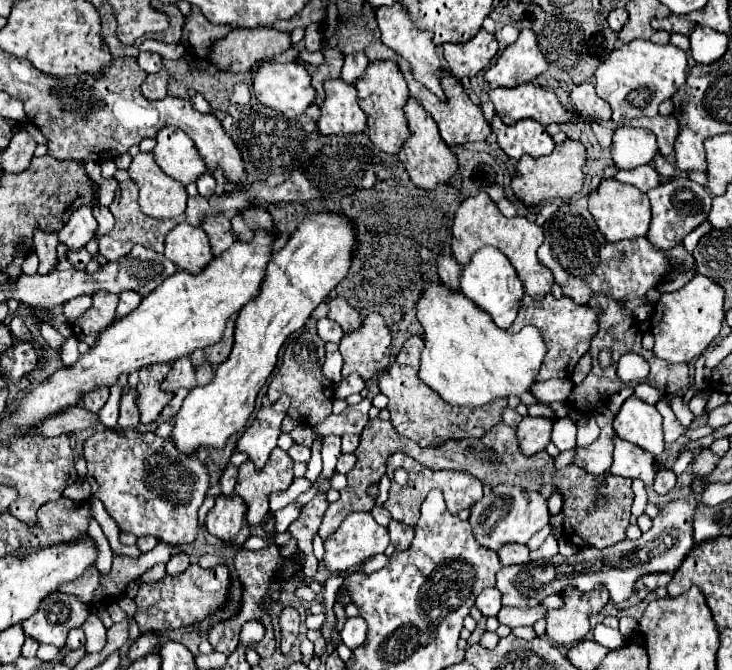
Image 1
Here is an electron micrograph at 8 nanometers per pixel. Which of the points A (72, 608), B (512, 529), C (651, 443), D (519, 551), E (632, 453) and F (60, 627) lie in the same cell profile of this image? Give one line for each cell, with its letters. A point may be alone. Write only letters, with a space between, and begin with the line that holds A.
A F
B
C
D
E

